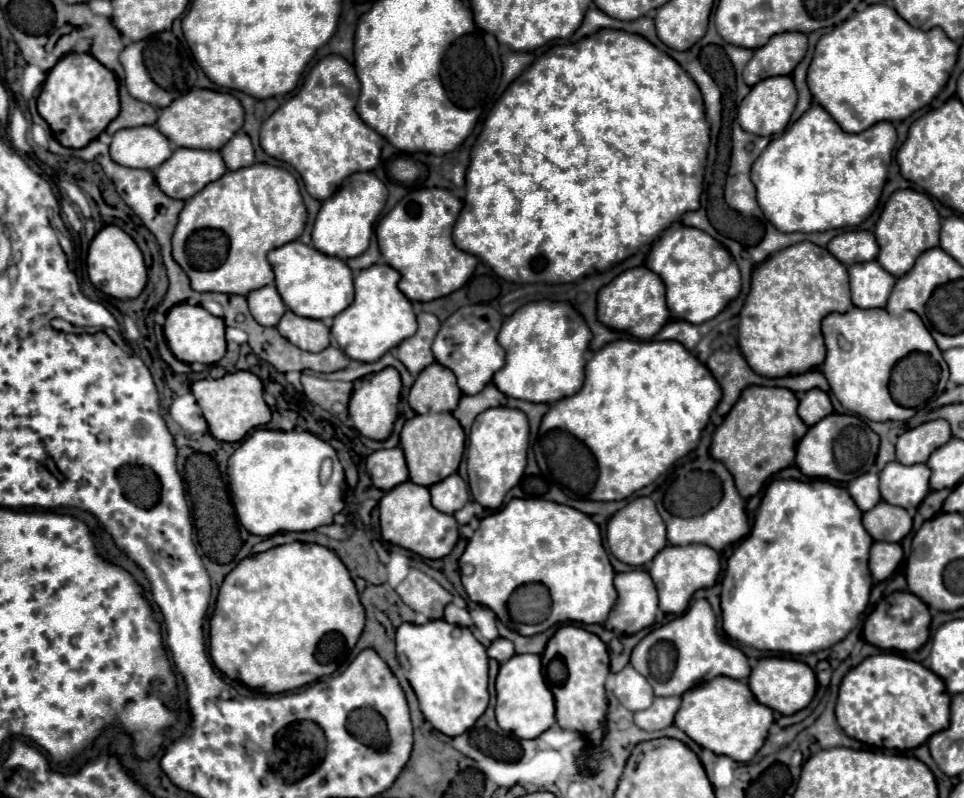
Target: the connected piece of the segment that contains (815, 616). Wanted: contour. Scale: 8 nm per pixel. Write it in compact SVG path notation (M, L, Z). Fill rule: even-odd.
M774 479L766 488L750 535L744 537L744 541L738 545L738 549L728 559L726 575L724 575L724 581L722 581L722 595L720 595L724 633L740 645L748 645L748 647L760 649L760 651L780 651L780 653L790 653L790 655L808 655L808 653L816 653L816 651L822 651L822 649L836 645L854 629L860 613L868 605L868 595L870 595L870 589L872 589L872 577L870 577L870 569L868 569L870 547L872 547L872 537L864 529L862 513L856 507L856 503L852 501L852 497L848 495L846 489L836 487L836 485L832 485L824 479L807 481Z

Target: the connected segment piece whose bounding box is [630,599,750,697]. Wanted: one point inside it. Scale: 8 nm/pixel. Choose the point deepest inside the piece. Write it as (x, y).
(688, 651)

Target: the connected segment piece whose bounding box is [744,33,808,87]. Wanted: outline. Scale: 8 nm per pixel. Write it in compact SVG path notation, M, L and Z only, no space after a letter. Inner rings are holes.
M780 33L774 35L764 47L754 51L754 57L744 69L744 83L756 85L760 81L760 69L766 77L790 75L802 61L808 47L804 33Z

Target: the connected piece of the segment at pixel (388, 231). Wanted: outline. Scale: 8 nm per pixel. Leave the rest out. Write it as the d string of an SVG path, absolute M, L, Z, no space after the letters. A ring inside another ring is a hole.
M418 189L398 201L398 205L382 217L376 227L380 253L400 277L400 291L410 301L434 301L450 295L452 291L466 285L478 259L462 249L452 240L452 228L462 209L462 201L448 189Z

